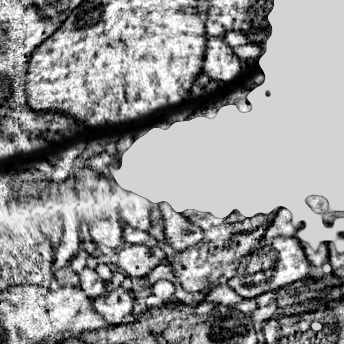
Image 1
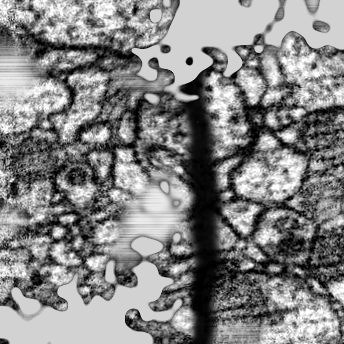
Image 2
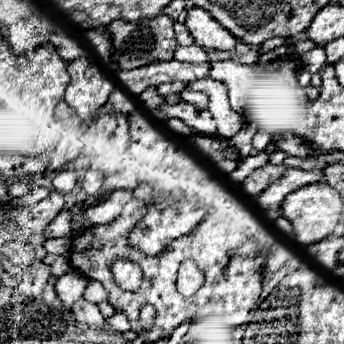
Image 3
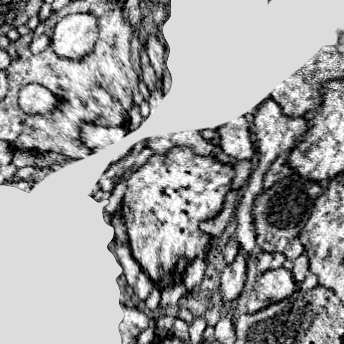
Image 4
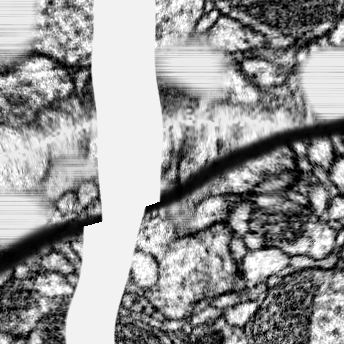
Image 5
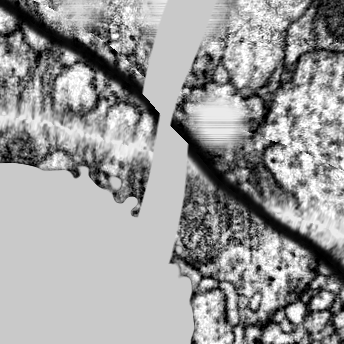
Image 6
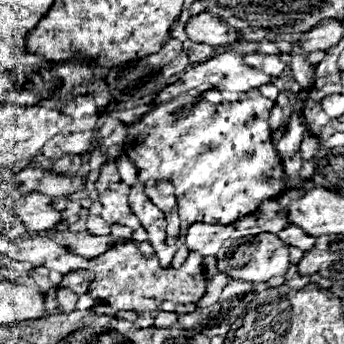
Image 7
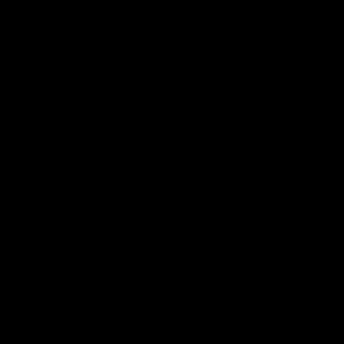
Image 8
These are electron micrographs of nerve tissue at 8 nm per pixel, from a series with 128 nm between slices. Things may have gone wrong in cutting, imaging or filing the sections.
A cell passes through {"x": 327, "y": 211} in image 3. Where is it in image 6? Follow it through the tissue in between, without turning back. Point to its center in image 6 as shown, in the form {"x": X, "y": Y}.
{"x": 204, "y": 317}

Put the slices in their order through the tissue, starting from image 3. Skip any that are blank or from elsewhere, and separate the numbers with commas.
3, 4, 5, 7, 2, 1, 6

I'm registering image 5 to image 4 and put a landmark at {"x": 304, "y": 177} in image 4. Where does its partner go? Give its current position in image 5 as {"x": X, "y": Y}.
{"x": 79, "y": 83}

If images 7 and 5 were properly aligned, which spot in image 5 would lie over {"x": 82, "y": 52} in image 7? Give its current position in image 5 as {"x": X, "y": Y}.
{"x": 47, "y": 69}

